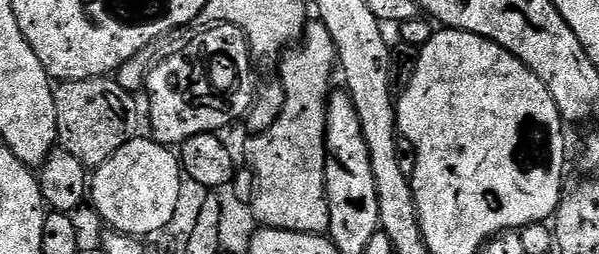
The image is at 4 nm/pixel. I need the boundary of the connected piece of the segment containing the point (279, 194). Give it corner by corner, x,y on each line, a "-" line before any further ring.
318,20
308,21
301,41
294,48
288,49
284,53
277,71
278,81
283,83
283,91
285,92
285,102
281,108
281,112
277,116
275,123
265,132
260,134
251,134
247,142
247,162
251,165
251,170
255,173
255,200
253,199
253,207
255,217
263,226
272,226
278,230
292,230
293,232
301,232
302,234
327,234
329,228
329,204
327,203
327,193
325,192
325,144
323,137
327,134
327,100
329,93
333,88
331,83
331,73
336,73
337,59
335,57
335,45
333,44
333,36
329,36
329,28
325,28
325,24

